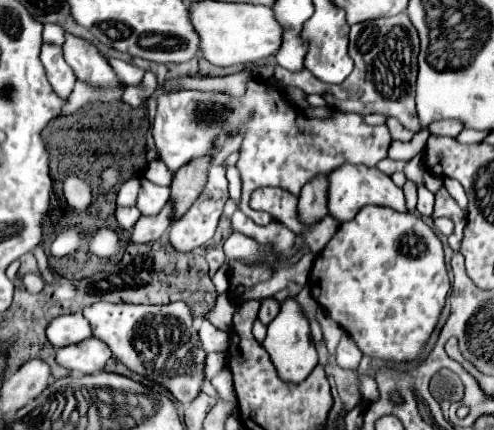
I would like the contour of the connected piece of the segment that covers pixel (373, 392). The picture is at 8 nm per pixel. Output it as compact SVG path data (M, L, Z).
M359 376L359 388L361 388L361 394L363 394L363 400L365 402L379 400L379 390L377 390L377 384L375 384L373 378Z

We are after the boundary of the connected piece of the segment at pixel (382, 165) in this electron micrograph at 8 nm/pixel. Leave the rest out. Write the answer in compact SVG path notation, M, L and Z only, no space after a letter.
M385 158L385 160L381 160L379 164L377 164L377 168L381 170L381 172L385 172L387 176L391 176L393 172L401 172L403 168L405 168L405 160L403 162L397 162L397 160L391 160L391 158Z

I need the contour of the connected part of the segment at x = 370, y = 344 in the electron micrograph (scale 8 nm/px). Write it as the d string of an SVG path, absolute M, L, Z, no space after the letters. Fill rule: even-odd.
M365 206L357 218L343 222L329 244L317 254L307 286L313 300L355 340L365 356L389 364L417 364L445 308L451 280L445 266L443 242L419 214Z

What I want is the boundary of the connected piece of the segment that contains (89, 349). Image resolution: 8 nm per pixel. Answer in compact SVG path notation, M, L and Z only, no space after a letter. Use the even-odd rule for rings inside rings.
M89 338L85 342L65 346L57 350L57 362L63 368L69 368L79 374L95 374L103 372L111 358L111 350L97 338Z

